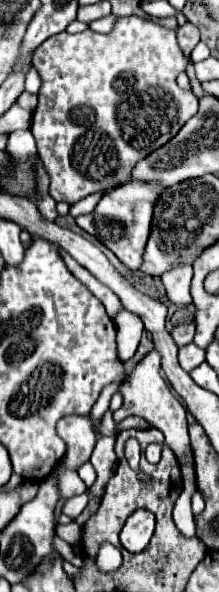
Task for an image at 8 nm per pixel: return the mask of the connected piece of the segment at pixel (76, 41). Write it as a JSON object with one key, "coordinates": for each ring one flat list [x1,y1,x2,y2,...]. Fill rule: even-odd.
{"coordinates":[[138,16,120,18,110,34,98,34,98,32,92,32,92,30,84,30,80,34,68,34,68,32,54,34,46,42,42,42,40,48,36,48,36,52,32,56,32,66,42,76,42,88,38,92,38,108,34,110,32,128,30,130,32,130,34,138,36,138,38,154,40,154,42,162,44,162,44,168,50,174,50,196,56,202,74,204,74,202,86,198,88,194,96,194,96,192,104,192,106,194,106,192,114,190,116,186,122,186,122,184,130,182,132,180,132,168,136,166,136,162,140,162,140,158,146,158,148,154,152,154,160,146,164,146,166,142,170,142,180,132,180,128,186,124,186,120,190,120,196,114,196,110,198,110,198,98,194,94,186,92,186,90,180,90,178,84,176,84,176,76,188,68,188,58,186,58,186,54,178,46,176,30,164,28,164,26,148,22,148,20,142,20]]}

